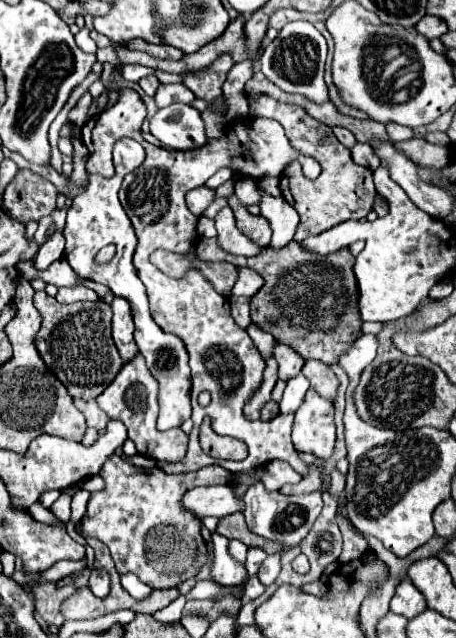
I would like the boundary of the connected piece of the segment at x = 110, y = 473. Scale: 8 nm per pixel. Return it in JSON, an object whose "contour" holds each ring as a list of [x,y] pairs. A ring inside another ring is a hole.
{"contour":[[[112,454],[104,462],[98,476],[104,480],[104,488],[98,492],[90,492],[86,514],[80,520],[80,532],[86,538],[98,538],[110,548],[116,570],[120,574],[136,574],[144,584],[152,588],[178,586],[182,580],[194,576],[204,564],[206,544],[200,536],[200,520],[190,512],[182,512],[180,498],[186,490],[194,486],[228,484],[230,474],[216,464],[204,466],[188,474],[164,474],[164,470],[160,468],[140,468],[124,462],[118,454]],[[188,534],[192,540],[188,538]],[[168,548],[188,550],[190,562],[158,562],[156,552],[170,552]]]}

